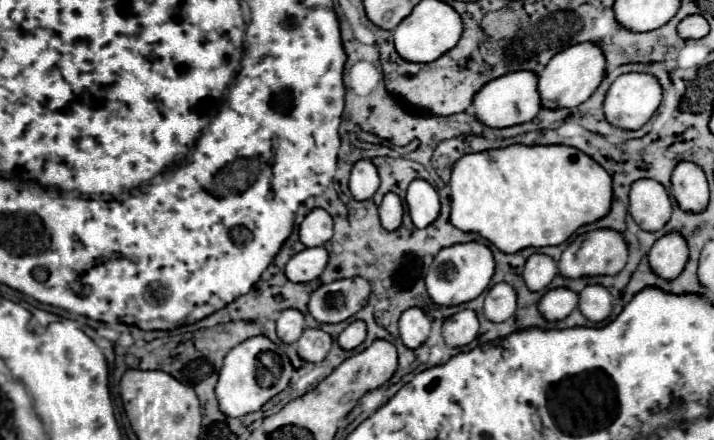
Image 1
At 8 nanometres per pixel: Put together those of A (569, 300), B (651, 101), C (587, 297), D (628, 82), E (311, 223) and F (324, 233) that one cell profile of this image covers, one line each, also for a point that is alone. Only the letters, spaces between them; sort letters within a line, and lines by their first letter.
A
B D
C
E F

